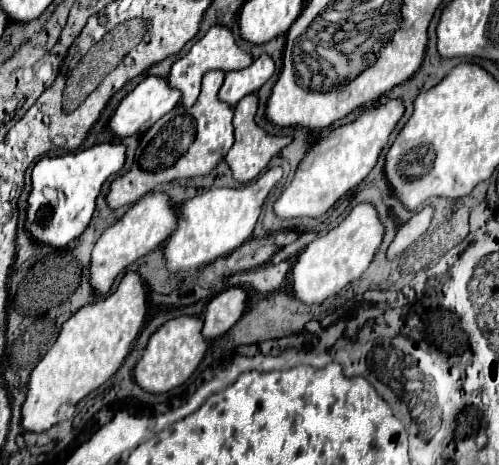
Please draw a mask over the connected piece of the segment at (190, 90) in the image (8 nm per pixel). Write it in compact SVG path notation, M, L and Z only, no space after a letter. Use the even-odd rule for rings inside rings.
M217 24L217 26L211 26L207 30L207 34L203 38L199 38L193 48L189 50L189 54L185 54L183 58L179 58L171 72L169 72L169 86L177 88L181 92L181 102L183 106L191 108L195 104L195 98L199 98L199 90L201 90L201 78L205 72L209 70L223 70L223 72L231 72L231 70L241 70L241 68L247 68L251 66L253 62L253 56L245 50L241 50L237 44L235 44L235 38L231 34L229 28Z

